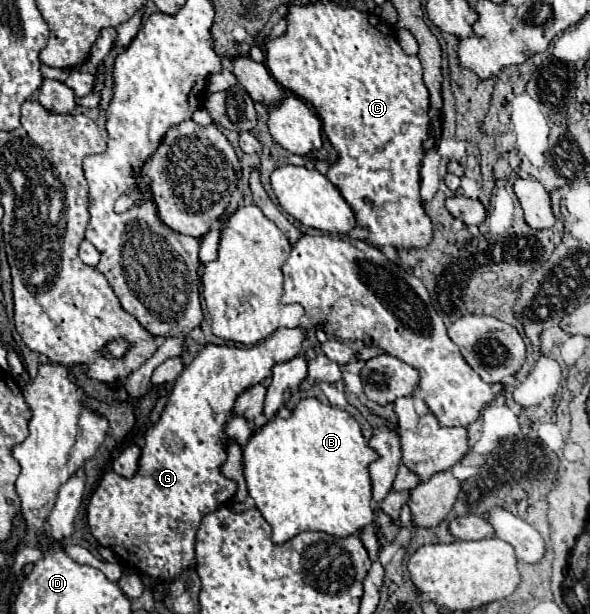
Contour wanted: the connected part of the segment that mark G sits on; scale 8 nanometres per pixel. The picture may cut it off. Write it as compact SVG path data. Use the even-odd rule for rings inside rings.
M277 329L273 335L263 339L261 343L243 349L243 347L219 347L207 345L177 377L173 391L167 399L167 405L159 417L159 421L147 429L145 447L141 449L139 469L127 479L113 471L103 473L95 493L91 495L87 507L87 525L91 535L99 545L109 547L123 567L135 569L137 573L145 573L153 579L175 581L183 571L195 569L195 533L201 519L225 505L237 493L237 483L227 479L221 473L223 463L227 461L227 435L225 425L233 417L237 397L249 387L265 381L271 375L271 367L275 365L273 351L283 351L283 361L293 359L301 351L305 341L305 331L295 329Z

